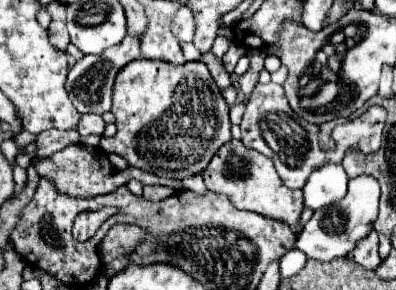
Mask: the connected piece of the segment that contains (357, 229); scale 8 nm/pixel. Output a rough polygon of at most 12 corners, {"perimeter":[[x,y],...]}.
{"perimeter":[[351,178],[297,236],[307,258],[347,256],[373,230],[379,184]]}

